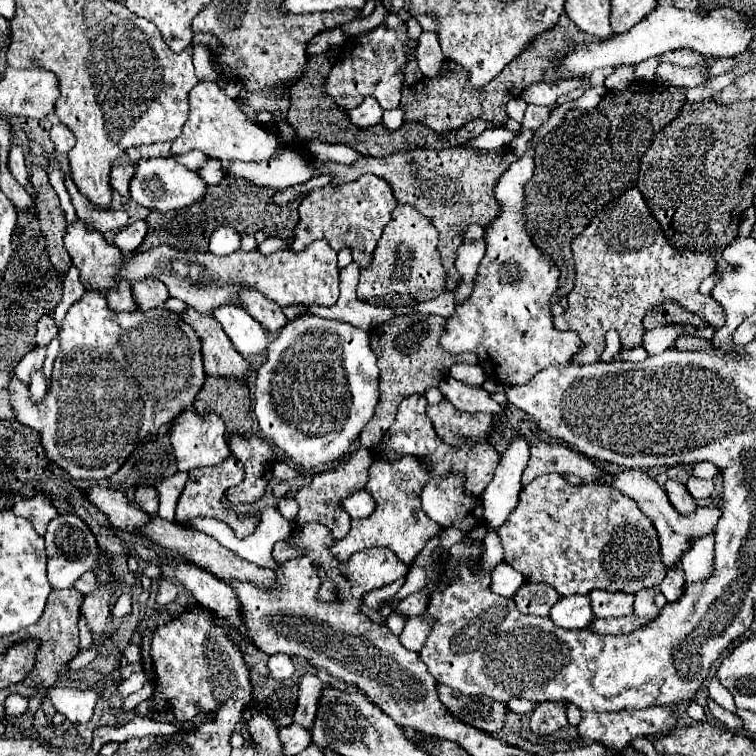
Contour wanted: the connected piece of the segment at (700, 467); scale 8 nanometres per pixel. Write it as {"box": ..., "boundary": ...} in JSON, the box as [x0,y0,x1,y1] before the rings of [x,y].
{"box":[693,463,717,479],"boundary":[[[697,463],[693,467],[693,475],[699,479],[713,479],[717,475],[717,467],[713,463]]]}

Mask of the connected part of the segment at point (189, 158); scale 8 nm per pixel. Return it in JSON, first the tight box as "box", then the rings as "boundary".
{"box":[177,151,209,171],"boundary":[[[193,151],[193,153],[189,153],[189,155],[179,155],[177,161],[179,161],[181,165],[185,165],[187,169],[191,169],[191,171],[199,171],[199,167],[203,167],[205,161],[209,161],[209,157],[205,157],[205,155],[199,153],[199,151]]]}

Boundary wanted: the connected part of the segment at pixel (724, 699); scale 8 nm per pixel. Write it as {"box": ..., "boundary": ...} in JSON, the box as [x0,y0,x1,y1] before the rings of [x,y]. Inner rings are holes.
{"box":[709,677,737,713],"boundary":[[[713,677],[711,679],[711,683],[709,683],[709,697],[717,703],[717,705],[721,705],[723,709],[727,709],[727,711],[731,711],[731,713],[737,713],[737,707],[735,707],[735,703],[733,703],[733,695]]]}

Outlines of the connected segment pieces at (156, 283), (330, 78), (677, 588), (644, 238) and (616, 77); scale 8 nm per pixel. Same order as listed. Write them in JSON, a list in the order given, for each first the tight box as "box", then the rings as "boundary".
[{"box":[133,279,169,311],"boundary":[[[141,279],[133,283],[133,295],[141,311],[161,307],[169,299],[169,289],[159,279]]]},{"box":[325,15,415,111],"boundary":[[[389,15],[387,21],[383,25],[379,25],[379,27],[375,27],[373,31],[361,33],[357,37],[349,37],[345,41],[345,47],[343,47],[343,51],[339,55],[339,61],[333,65],[331,73],[325,79],[325,93],[335,101],[335,105],[341,111],[349,111],[349,109],[357,107],[367,95],[375,97],[383,109],[395,109],[395,107],[399,107],[397,95],[403,91],[403,69],[405,69],[405,65],[409,63],[409,59],[413,55],[415,55],[415,47],[413,47],[411,39],[409,39],[405,21],[399,19],[397,15]]]},{"box":[659,563,685,601],"boundary":[[[675,563],[667,571],[667,575],[665,575],[663,583],[659,585],[659,589],[661,589],[661,593],[665,595],[667,601],[675,601],[681,595],[683,585],[685,585],[685,573],[681,571],[681,563]]]},{"box":[555,187,725,363],"boundary":[[[631,187],[625,195],[613,199],[601,215],[595,215],[589,221],[589,227],[573,239],[571,247],[577,269],[575,287],[567,297],[569,307],[563,313],[563,319],[555,319],[555,325],[557,329],[575,329],[581,335],[585,347],[575,357],[577,363],[599,361],[599,355],[605,349],[605,333],[611,329],[621,335],[625,347],[641,346],[645,333],[641,319],[645,311],[667,299],[677,301],[691,313],[707,319],[711,327],[721,327],[725,323],[721,305],[711,299],[711,295],[699,293],[701,281],[715,271],[715,259],[701,251],[675,253],[637,187]]]},{"box":[605,65,637,91],"boundary":[[[621,65],[617,67],[613,73],[609,73],[605,77],[605,87],[607,89],[619,89],[623,91],[625,87],[629,87],[629,83],[633,83],[637,77],[635,77],[635,65],[629,67],[629,65]]]}]

